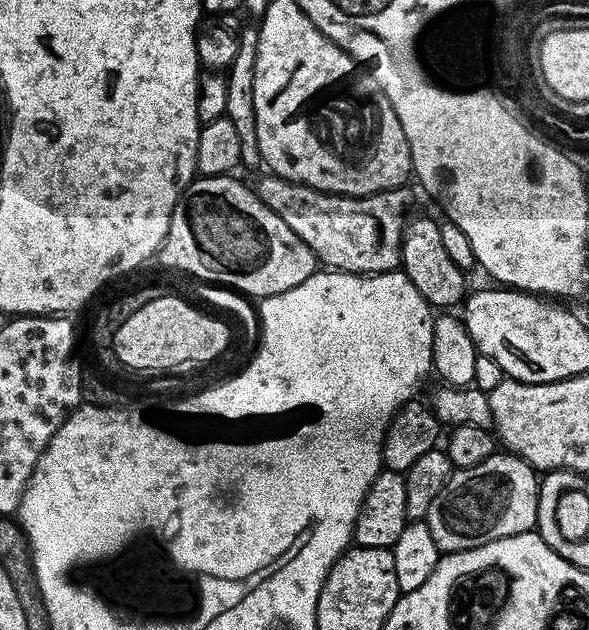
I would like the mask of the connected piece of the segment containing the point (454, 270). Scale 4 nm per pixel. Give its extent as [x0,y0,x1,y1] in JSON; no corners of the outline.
[400,217,467,311]

